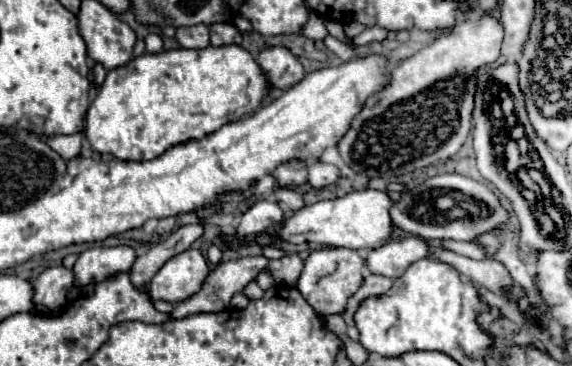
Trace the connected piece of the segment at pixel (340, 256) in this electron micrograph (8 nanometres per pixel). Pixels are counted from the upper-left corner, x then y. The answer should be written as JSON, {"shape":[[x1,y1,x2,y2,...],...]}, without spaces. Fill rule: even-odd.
{"shape":[[323,249,323,251,313,251,309,259,305,261,305,269,299,277,297,289,305,297,309,305,319,315,331,315,331,313,343,313,347,299,357,293,363,281,363,267,365,259,353,251,353,249]]}

